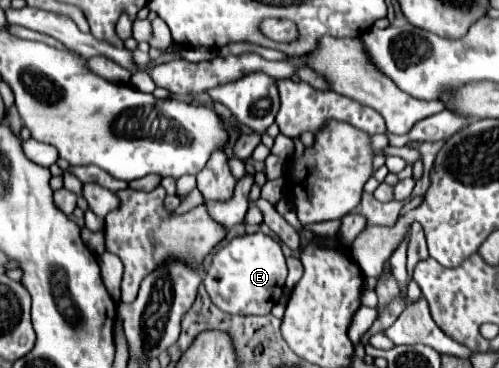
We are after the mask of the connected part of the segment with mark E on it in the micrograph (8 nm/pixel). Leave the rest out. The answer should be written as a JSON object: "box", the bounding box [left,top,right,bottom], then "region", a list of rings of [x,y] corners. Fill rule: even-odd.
{"box":[204,232,286,314],"region":[[[262,232],[244,234],[232,238],[220,248],[206,272],[204,286],[212,302],[228,314],[268,314],[272,306],[282,298],[286,282],[286,260],[280,242],[272,240]]]}

